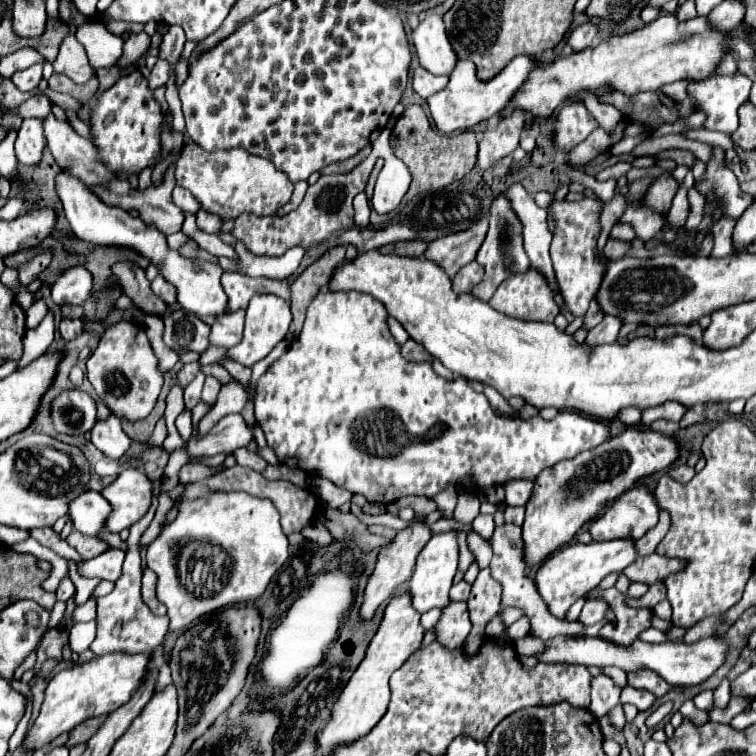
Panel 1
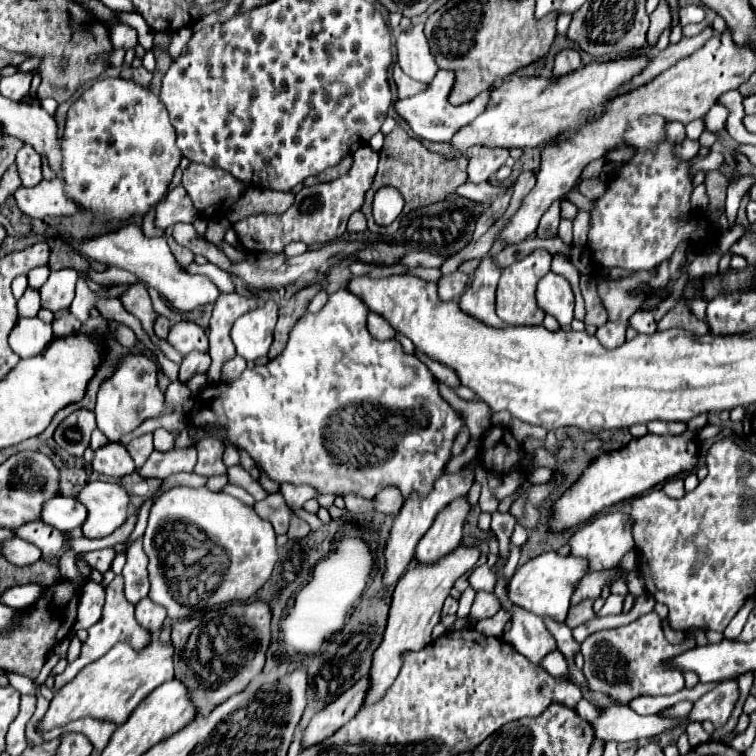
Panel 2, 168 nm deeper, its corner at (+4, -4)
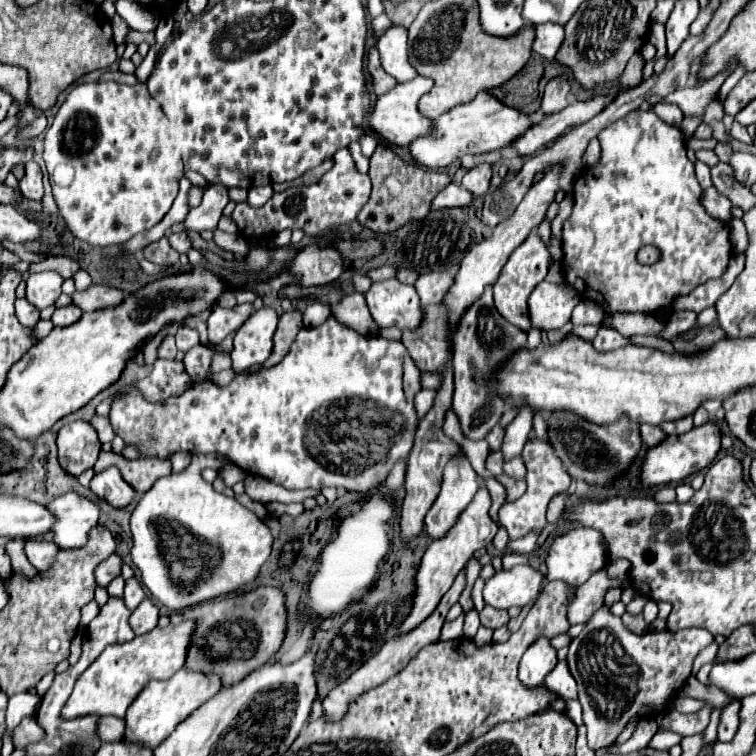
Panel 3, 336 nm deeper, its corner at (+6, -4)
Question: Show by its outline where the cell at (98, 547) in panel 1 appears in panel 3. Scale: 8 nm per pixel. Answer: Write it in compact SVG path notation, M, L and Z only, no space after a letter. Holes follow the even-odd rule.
M112 554L96 568L96 584L100 588L106 588L120 574L122 574L122 560L118 554Z

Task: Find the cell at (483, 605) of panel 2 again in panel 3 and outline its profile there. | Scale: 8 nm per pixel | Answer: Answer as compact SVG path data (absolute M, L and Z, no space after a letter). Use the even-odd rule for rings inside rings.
M486 606L482 612L480 612L480 622L482 626L490 628L490 630L496 630L500 626L506 626L506 622L510 620L508 612L506 610L496 610L492 606Z

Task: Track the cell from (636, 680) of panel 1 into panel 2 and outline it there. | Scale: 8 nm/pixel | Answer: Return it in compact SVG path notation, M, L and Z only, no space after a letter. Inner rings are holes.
M648 612L642 618L634 620L628 626L602 630L592 636L588 636L582 642L582 656L584 656L584 674L590 682L590 688L606 692L614 698L618 698L622 704L630 702L638 696L668 696L676 694L684 688L684 676L682 672L674 672L664 668L664 662L672 658L674 654L682 654L684 650L692 648L694 636L682 644L674 646L664 638L662 620L656 612Z

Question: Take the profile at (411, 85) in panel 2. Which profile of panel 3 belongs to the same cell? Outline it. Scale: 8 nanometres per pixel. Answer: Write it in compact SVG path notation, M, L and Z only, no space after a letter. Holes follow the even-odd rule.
M374 46L368 48L368 74L372 78L372 90L378 96L386 94L388 90L392 90L396 86L396 80L382 70L380 58L378 58L378 50Z

